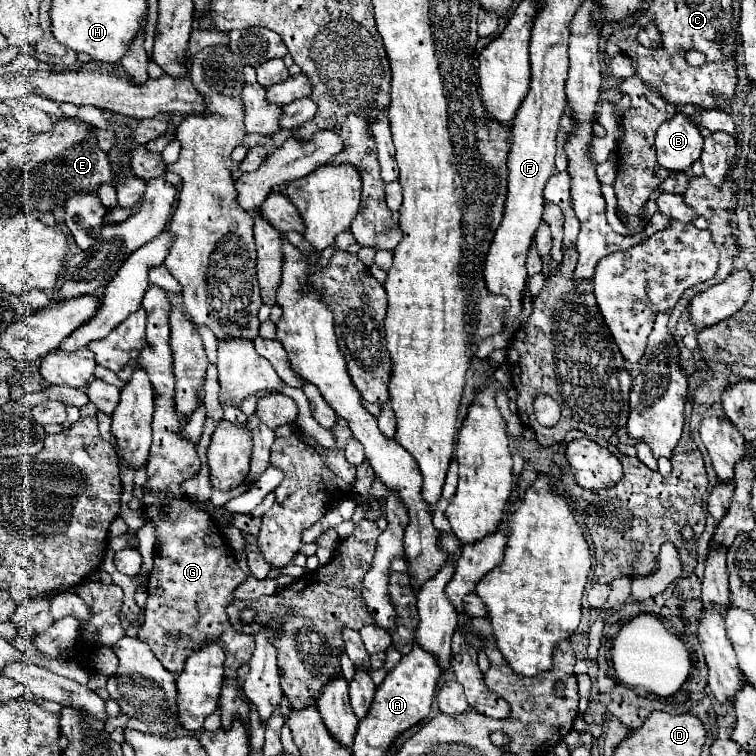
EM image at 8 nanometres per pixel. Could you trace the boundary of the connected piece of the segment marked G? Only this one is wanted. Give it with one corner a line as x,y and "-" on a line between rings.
150,284
148,286
148,290
146,290
146,294
144,294
144,300
142,300
142,306
146,308
146,312
148,312
148,324
146,324
146,340
148,340
148,344
146,344
146,348
140,352
140,356
138,356
138,360
136,360
136,364
138,366
142,366
142,368
146,368
146,372
148,372
148,376
150,376
150,382
152,382
152,386
154,386
154,396
156,396
156,410
154,410
154,422
152,422
152,430
154,430
154,440
152,440
152,448
150,448
150,458
148,458
148,466
146,466
146,470
148,470
148,482
146,482
146,492
144,492
144,516
150,520
150,522
154,522
156,524
156,554
154,554
154,568
152,568
152,572
150,572
150,576
148,576
148,584
146,584
146,592
150,594
148,596
148,602
146,602
146,608
144,608
144,622
142,622
142,628
138,630
138,638
142,640
142,642
146,642
148,646
150,646
150,650
154,652
154,656
158,656
158,660
162,662
162,666
166,666
166,670
170,670
170,672
180,672
182,668
184,668
184,662
186,662
186,658
192,654
192,652
196,652
206,640
214,640
214,642
218,642
222,648
224,648
224,652
226,652
226,680
224,680
224,686
222,686
222,696
220,696
220,708
222,708
222,728
230,728
230,724
232,724
232,720
234,718
242,718
244,720
244,724
246,724
246,730
250,730
250,726
248,726
248,706
246,706
246,702
238,696
238,688
236,688
236,670
244,664
244,662
248,662
250,660
250,656
252,656
252,650
254,650
254,636
252,634
242,634
242,632
238,632
238,630
234,630
232,628
232,624
230,624
230,618
228,618
228,614
226,614
226,608
228,608
228,604
234,600
234,590
246,580
246,574
240,570
240,566
236,564
236,558
234,558
234,552
226,546
226,542
224,542
224,538
222,538
222,532
220,532
220,528
216,526
216,522
210,518
210,514
208,512
202,512
202,510
196,510
196,508
192,508
190,506
190,502
185,496
185,492
180,490
180,482
184,482
186,478
190,478
190,476
194,476
198,470
200,470
200,460
198,460
198,454
196,454
196,446
192,444
192,442
188,442
188,440
182,440
182,438
178,438
176,436
176,432
186,424
182,418
178,418
176,416
176,412
174,412
174,374
172,374
172,352
170,352
170,344
168,344
168,340
170,340
170,310
172,310
172,304
170,304
170,298
168,298
168,292
164,290
164,288
160,288
160,286
156,286
156,284

